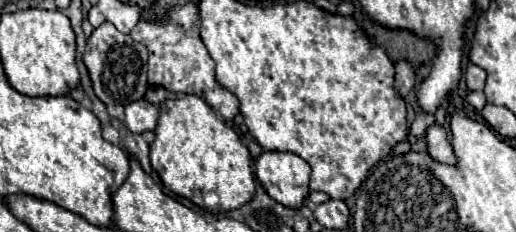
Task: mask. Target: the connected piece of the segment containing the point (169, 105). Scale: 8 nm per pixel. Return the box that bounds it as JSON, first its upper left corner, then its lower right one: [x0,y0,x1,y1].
[150,94,254,213]

